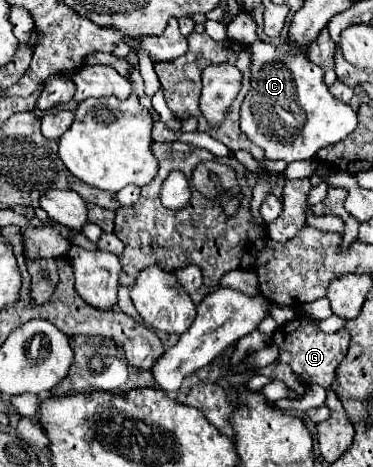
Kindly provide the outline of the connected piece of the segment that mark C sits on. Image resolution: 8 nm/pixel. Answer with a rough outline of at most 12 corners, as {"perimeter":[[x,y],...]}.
{"perimeter":[[250,45],[240,129],[270,161],[304,161],[356,127],[324,73]]}

